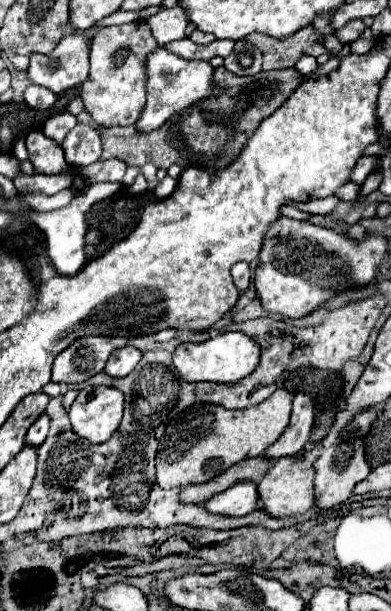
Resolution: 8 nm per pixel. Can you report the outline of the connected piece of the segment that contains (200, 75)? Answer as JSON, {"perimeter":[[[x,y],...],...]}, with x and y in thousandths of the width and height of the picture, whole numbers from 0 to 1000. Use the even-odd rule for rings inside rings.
{"perimeter":[[[409,72],[373,92],[373,121],[379,121],[379,131],[373,131],[379,167],[358,196],[348,200],[348,206],[363,216],[399,213],[440,187],[455,187],[481,173],[506,170],[517,160],[568,154],[568,144],[547,134],[547,111],[527,98],[455,95],[455,88],[435,88],[435,82],[425,82],[425,75],[409,75]]]}

